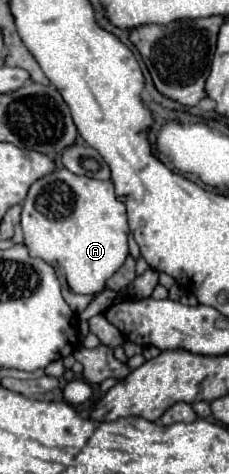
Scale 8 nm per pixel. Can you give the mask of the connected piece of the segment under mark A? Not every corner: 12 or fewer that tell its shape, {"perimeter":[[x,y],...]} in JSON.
{"perimeter":[[54,170],[22,206],[30,256],[100,294],[128,256],[110,180]]}

